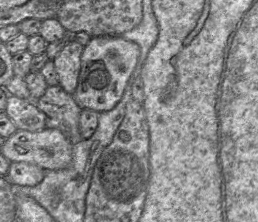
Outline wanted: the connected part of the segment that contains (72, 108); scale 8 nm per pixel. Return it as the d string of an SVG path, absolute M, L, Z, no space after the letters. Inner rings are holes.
M60 85L48 86L35 103L44 114L46 127L60 130L72 143L83 140L79 131L82 108L73 94L67 93Z

